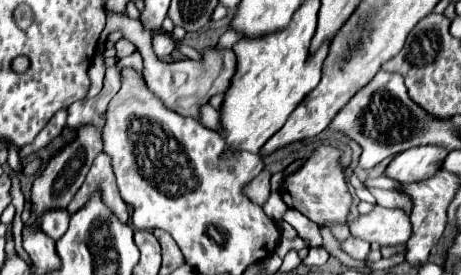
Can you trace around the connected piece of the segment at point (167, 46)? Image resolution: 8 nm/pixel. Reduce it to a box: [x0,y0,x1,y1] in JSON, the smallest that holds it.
[153,32,175,58]

